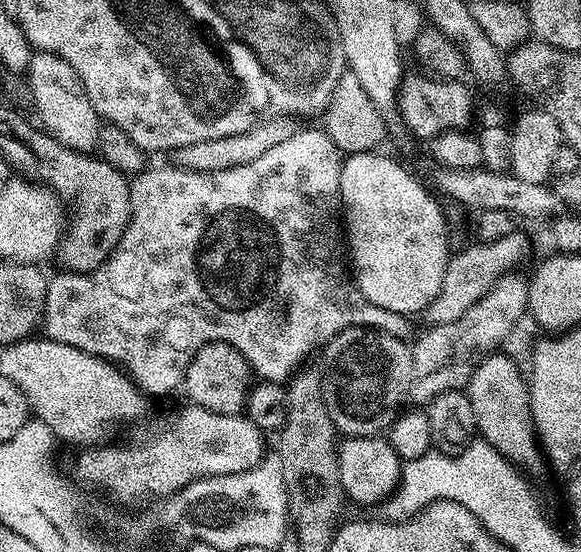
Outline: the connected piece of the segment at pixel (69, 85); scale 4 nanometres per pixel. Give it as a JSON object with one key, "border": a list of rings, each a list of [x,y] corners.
{"border":[[[34,51],[30,66],[24,72],[30,78],[30,91],[34,94],[34,107],[38,110],[41,126],[56,141],[63,143],[73,151],[93,152],[98,146],[98,129],[100,120],[96,109],[92,109],[92,101],[88,101],[84,85],[68,65],[60,57],[47,51]]]}

